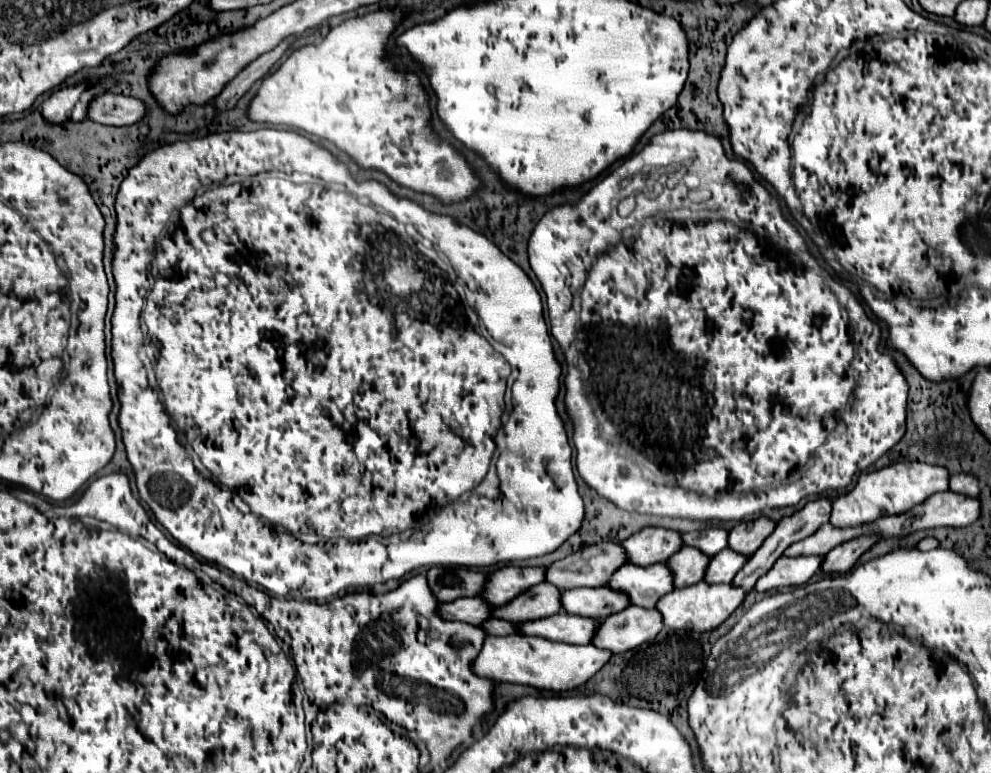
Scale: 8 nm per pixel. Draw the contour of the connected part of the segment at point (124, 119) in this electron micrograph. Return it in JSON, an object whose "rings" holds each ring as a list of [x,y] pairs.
{"rings":[[[101,93],[97,95],[87,109],[87,119],[101,123],[101,125],[133,125],[145,115],[145,107],[141,101],[125,95],[115,93]]]}

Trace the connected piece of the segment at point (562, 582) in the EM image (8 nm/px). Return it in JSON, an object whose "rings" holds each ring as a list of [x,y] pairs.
{"rings":[[[603,541],[585,545],[585,549],[549,565],[545,569],[545,581],[557,589],[601,587],[621,565],[625,565],[625,551],[621,545]]]}

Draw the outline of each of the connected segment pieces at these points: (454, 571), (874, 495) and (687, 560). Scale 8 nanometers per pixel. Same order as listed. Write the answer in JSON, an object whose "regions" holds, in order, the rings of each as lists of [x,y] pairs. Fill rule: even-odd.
{"regions":[[[[431,567],[427,581],[439,601],[455,601],[457,597],[477,597],[485,585],[485,573],[461,567]]],[[[893,463],[879,471],[859,475],[857,485],[847,495],[841,495],[833,501],[829,521],[837,529],[873,523],[883,515],[907,513],[909,509],[913,509],[913,505],[921,505],[921,501],[925,501],[933,493],[947,489],[949,489],[949,473],[943,467],[927,463]]],[[[681,547],[667,561],[669,569],[673,569],[673,587],[685,587],[701,581],[701,577],[705,575],[707,563],[709,563],[709,557],[705,557],[703,553],[697,553],[697,549]]]]}

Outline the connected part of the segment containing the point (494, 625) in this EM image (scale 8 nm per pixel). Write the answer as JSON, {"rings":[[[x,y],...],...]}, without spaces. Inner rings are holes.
{"rings":[[[493,619],[493,621],[485,621],[485,625],[481,625],[485,629],[487,635],[513,635],[517,633],[517,627],[511,621],[503,621],[503,619]]]}

